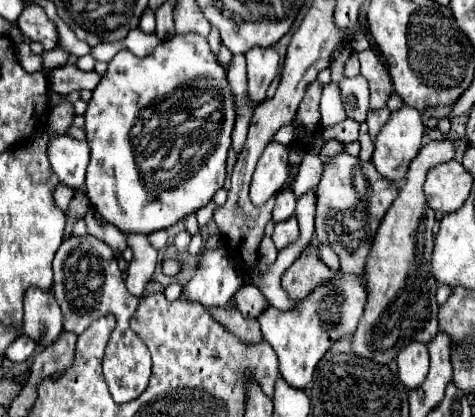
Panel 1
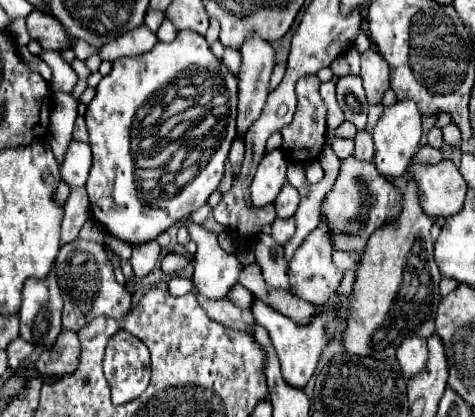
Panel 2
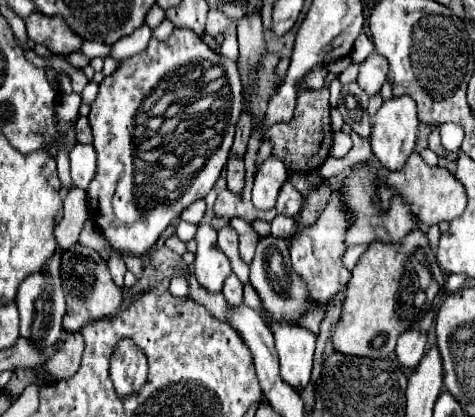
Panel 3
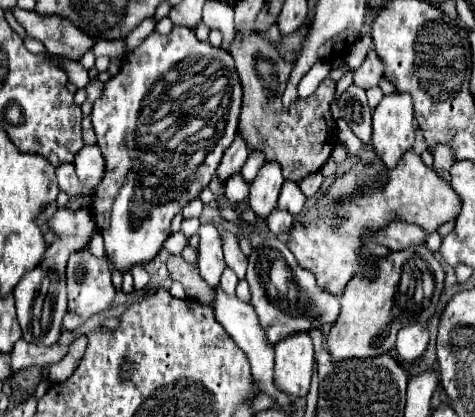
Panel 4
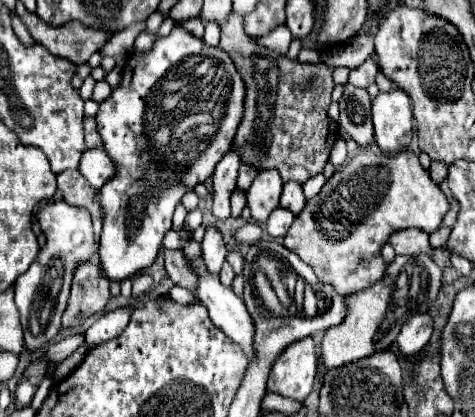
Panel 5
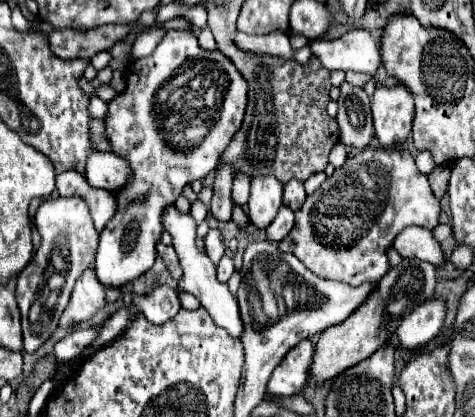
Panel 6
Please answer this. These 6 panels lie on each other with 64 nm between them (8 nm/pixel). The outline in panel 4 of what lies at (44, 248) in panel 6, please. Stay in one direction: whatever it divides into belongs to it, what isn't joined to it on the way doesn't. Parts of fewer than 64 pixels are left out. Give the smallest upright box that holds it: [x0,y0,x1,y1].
[14,206,96,346]

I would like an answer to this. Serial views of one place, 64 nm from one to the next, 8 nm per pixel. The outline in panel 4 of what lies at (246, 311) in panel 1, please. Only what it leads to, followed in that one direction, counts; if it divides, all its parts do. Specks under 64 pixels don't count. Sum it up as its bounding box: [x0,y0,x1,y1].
[220,268,238,296]

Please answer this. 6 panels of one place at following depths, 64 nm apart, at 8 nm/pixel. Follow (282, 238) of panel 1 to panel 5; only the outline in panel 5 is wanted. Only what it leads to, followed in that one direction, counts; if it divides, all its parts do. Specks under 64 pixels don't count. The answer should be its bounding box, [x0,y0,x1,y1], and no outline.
[266,208,294,238]

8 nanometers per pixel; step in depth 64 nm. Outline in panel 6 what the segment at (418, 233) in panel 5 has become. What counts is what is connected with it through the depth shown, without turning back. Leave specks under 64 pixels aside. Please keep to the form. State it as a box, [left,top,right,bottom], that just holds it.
[394,226,446,266]

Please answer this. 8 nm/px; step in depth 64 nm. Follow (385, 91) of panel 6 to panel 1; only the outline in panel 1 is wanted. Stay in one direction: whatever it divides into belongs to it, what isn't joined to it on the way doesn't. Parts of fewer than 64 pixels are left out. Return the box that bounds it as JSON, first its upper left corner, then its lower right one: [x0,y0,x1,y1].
[372,106,424,182]

